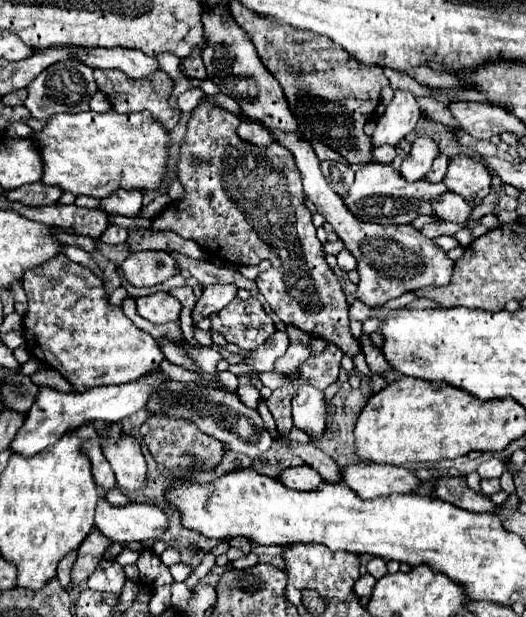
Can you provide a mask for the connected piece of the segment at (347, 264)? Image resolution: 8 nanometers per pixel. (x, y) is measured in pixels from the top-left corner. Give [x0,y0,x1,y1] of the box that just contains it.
[337,249,357,271]

